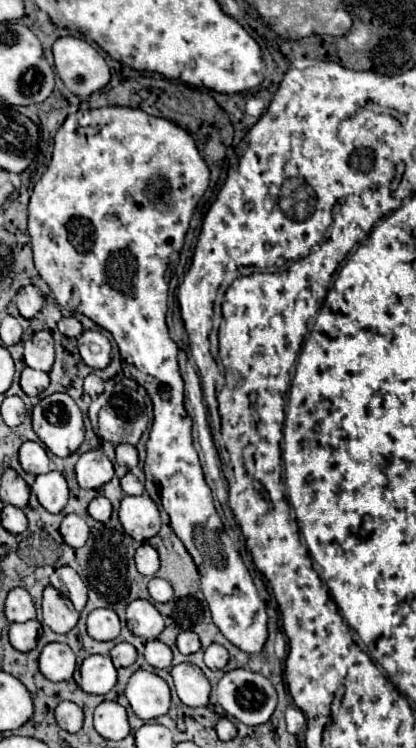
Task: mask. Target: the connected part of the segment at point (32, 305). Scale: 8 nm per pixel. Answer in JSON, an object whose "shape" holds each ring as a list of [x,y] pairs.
{"shape":[[[25,286],[17,294],[17,302],[15,304],[19,308],[19,314],[29,320],[29,318],[33,318],[41,310],[43,296],[41,296],[41,292],[35,286]]]}

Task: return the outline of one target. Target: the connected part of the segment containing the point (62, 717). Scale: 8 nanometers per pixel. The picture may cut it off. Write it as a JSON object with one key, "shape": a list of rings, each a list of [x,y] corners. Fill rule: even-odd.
{"shape":[[[61,702],[55,710],[57,724],[67,732],[79,732],[83,726],[83,710],[73,702]]]}

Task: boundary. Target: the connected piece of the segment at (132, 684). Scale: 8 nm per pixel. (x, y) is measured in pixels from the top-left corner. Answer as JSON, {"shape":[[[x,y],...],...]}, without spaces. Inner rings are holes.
{"shape":[[[137,670],[125,688],[125,696],[133,712],[143,720],[155,720],[163,716],[171,706],[169,686],[155,672]]]}

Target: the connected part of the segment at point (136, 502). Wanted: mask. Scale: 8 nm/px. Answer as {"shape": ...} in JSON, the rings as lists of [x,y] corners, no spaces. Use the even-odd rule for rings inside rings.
{"shape":[[[149,494],[125,496],[121,500],[119,520],[125,532],[133,536],[137,542],[147,542],[149,538],[153,538],[161,526],[159,510],[155,502],[149,498]]]}

